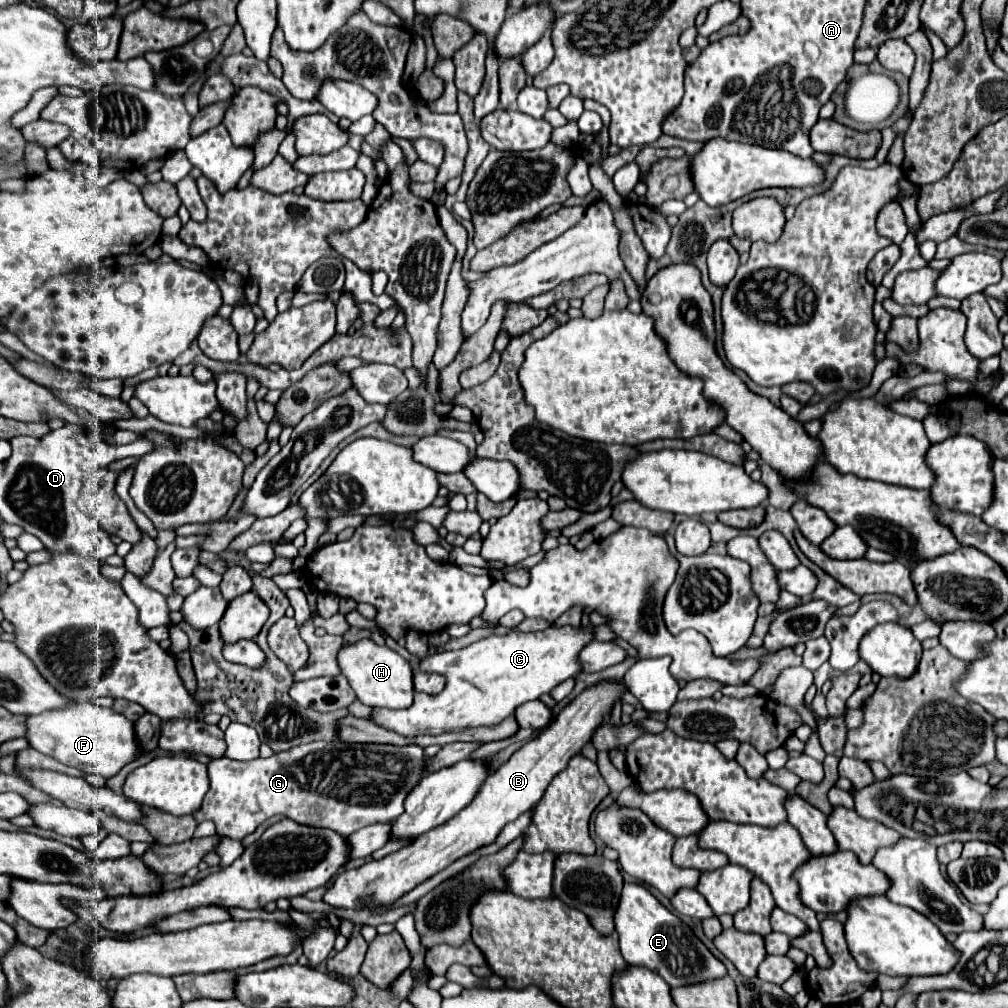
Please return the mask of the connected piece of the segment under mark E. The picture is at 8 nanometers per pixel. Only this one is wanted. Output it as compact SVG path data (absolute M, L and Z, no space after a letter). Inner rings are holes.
M625 882L617 910L615 910L615 930L619 934L619 948L621 954L625 958L627 964L637 964L637 966L647 966L653 972L657 972L671 988L677 986L685 986L685 984L697 984L697 982L705 982L705 980L713 980L715 976L725 976L727 970L725 966L705 948L705 944L693 934L693 930L681 922L681 918L677 918L675 914L671 914L645 886L641 884L631 884Z

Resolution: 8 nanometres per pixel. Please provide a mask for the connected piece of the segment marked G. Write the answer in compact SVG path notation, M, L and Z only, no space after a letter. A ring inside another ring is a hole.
M309 742L295 746L287 752L273 754L271 758L257 758L251 762L235 762L229 758L213 760L207 770L211 778L209 792L201 808L193 812L197 822L213 820L219 836L243 840L255 832L271 816L285 816L313 828L329 828L339 836L349 836L357 828L369 824L389 824L403 812L403 800L411 788L423 778L425 758L423 748L395 748L385 744L347 744L347 742Z

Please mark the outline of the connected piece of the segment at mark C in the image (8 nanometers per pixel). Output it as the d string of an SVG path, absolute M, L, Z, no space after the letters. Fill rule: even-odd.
M549 626L543 632L509 630L507 634L491 634L463 650L433 654L419 662L417 670L446 675L445 690L435 696L417 692L411 708L379 708L371 720L385 728L393 728L393 732L401 736L443 734L463 728L495 726L511 716L523 702L537 700L541 694L549 694L563 680L575 678L581 672L579 652L589 642L593 642L591 626Z

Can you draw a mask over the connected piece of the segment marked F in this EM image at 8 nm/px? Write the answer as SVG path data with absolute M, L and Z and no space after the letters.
M71 702L61 710L47 710L27 716L27 742L41 754L53 756L61 764L79 768L85 774L99 774L103 778L115 776L125 764L139 758L139 746L133 724L95 702Z

